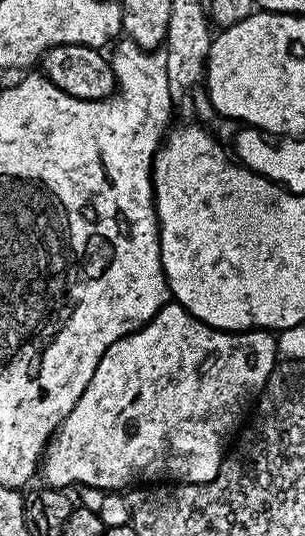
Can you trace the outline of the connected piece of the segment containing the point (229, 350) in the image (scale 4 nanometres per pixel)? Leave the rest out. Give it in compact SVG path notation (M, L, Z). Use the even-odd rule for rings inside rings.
M166 303L161 306L156 315L153 316L153 320L144 325L142 329L137 329L133 333L128 333L123 339L119 339L115 343L111 343L111 347L107 347L107 351L103 355L103 359L99 359L99 367L95 367L95 375L91 375L91 383L87 383L87 391L83 391L83 395L79 399L79 403L75 403L75 407L71 407L71 411L67 415L67 419L63 419L63 423L57 429L57 432L53 434L51 438L51 446L46 448L43 454L43 473L45 469L45 481L44 484L49 487L70 487L69 485L86 485L89 489L101 489L100 491L121 491L126 487L133 487L138 484L137 481L142 477L142 482L145 483L184 483L186 485L202 485L207 483L211 479L215 479L215 475L219 471L221 461L225 457L227 452L227 446L234 440L235 434L242 428L243 420L241 416L245 412L250 412L251 406L256 402L257 398L261 396L261 388L267 383L267 379L271 375L271 371L277 365L279 360L279 354L277 352L277 337L272 332L263 329L247 329L244 331L238 331L236 333L227 333L224 329L216 329L210 325L204 325L201 320L195 315L191 315L185 308L176 303Z

